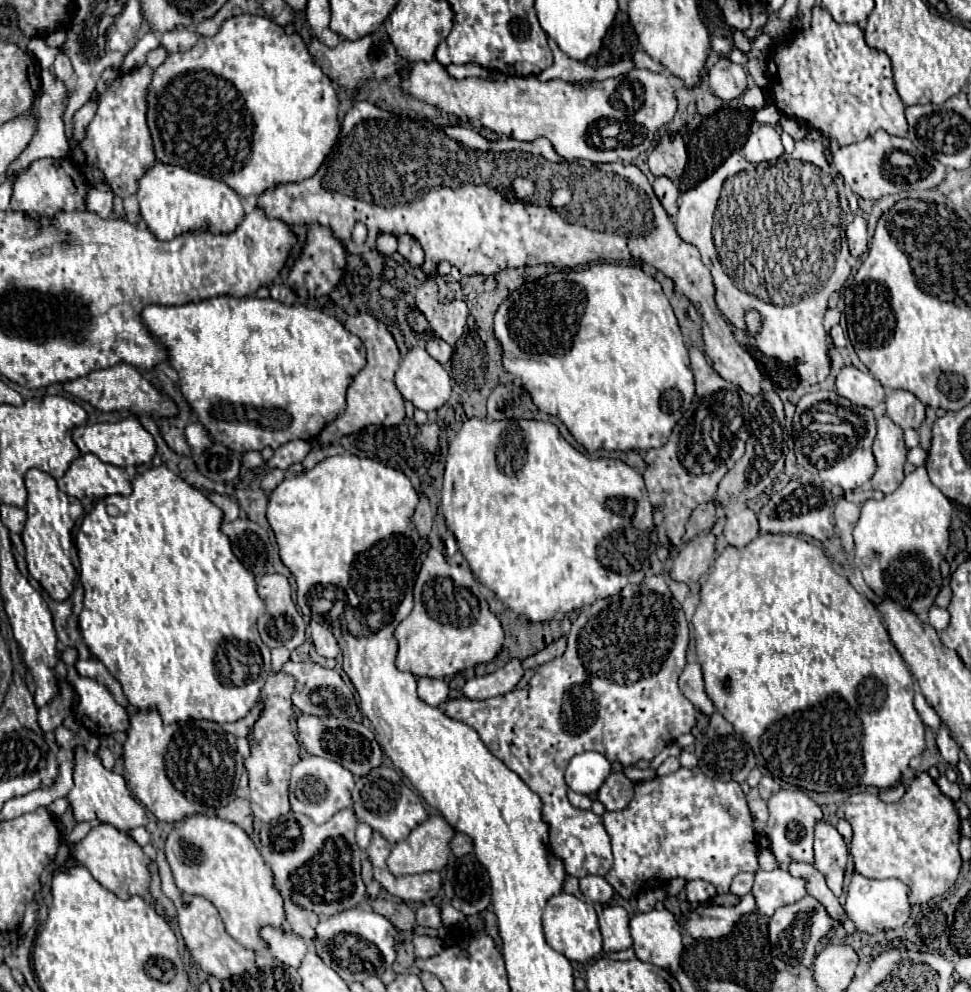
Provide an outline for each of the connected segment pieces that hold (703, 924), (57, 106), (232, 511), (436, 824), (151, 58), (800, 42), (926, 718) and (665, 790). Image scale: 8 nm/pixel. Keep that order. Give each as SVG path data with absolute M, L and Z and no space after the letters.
M747 893L739 905L735 907L719 907L719 905L705 905L697 911L687 911L681 915L683 929L695 939L717 939L725 937L733 925L739 921L743 913L751 913L755 909L753 893Z
M51 69L41 71L41 95L39 95L39 105L37 105L37 133L29 141L29 145L21 151L21 155L9 165L5 179L17 177L23 169L27 169L33 161L43 159L43 157L67 157L69 153L69 141L65 137L65 123L63 115L67 109L67 99L69 99L69 87L55 77Z
M211 493L209 499L223 511L223 521L229 523L229 521L235 521L239 517L239 505L235 499L227 497L227 495L219 495L219 493Z
M433 815L427 821L419 823L407 839L395 843L391 855L387 857L387 867L395 877L401 875L413 875L413 873L425 873L425 871L441 871L447 865L447 859L451 855L449 849L449 841L453 839L453 827L441 817L441 815Z
M159 47L159 49L155 49L155 51L149 51L149 53L147 53L147 61L145 61L145 63L147 63L149 67L153 67L153 69L155 69L155 67L159 67L159 65L167 59L167 55L169 55L169 53L167 53L167 49L165 49L165 47Z
M813 7L811 27L807 31L799 31L789 45L775 47L769 61L769 83L773 89L773 101L783 115L797 117L799 121L807 123L819 133L833 137L839 141L841 147L863 141L867 135L873 135L877 129L885 129L891 135L905 137L907 135L907 121L905 121L905 103L897 97L897 89L893 89L893 73L891 61L883 51L871 49L865 43L863 29L859 25L837 23L823 7Z
M921 693L915 695L915 709L917 709L921 721L923 721L933 733L937 733L937 731L939 731L939 725L941 725L941 719L937 717L935 709L927 705L927 701L925 701L925 697L923 697Z
M681 767L677 773L637 783L635 797L629 807L623 811L607 811L603 815L603 823L611 837L611 847L615 855L615 863L605 875L605 879L623 899L637 897L641 891L653 887L663 887L675 877L683 877L687 881L707 881L717 889L719 895L723 895L729 893L729 885L737 873L759 871L759 843L753 831L753 817L747 807L741 785L735 781L723 783L717 779L709 779L705 773L701 773L699 767Z

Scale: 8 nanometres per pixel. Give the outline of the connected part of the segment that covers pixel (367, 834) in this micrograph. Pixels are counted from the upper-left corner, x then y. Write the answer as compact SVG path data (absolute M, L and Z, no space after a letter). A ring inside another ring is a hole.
M357 825L357 843L359 843L359 847L365 851L367 847L369 847L369 841L371 841L371 829L369 829L369 825Z

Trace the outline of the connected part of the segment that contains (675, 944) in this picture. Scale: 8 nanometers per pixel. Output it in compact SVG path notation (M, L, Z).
M667 909L637 913L631 919L631 937L637 959L675 973L679 967L683 941L679 923Z

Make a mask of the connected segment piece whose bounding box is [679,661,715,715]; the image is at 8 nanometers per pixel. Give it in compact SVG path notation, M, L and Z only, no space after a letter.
M687 661L687 667L679 677L679 689L701 713L711 715L715 711L715 705L709 701L703 689L703 675L697 661Z

